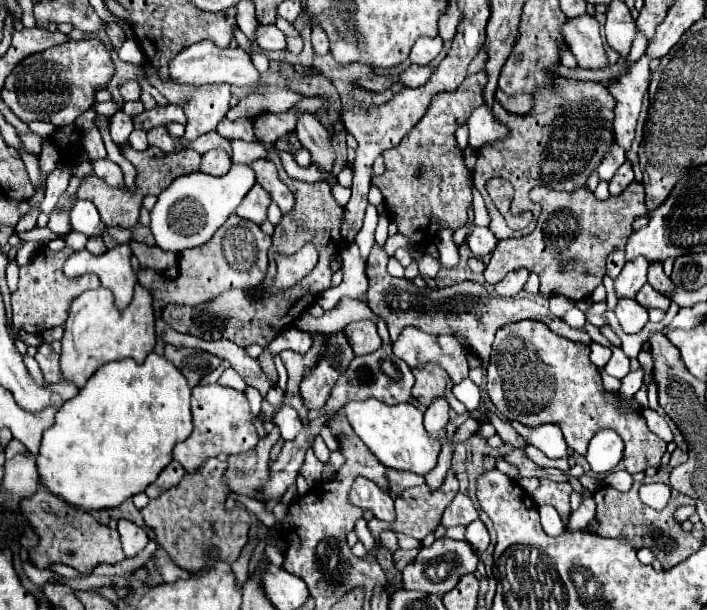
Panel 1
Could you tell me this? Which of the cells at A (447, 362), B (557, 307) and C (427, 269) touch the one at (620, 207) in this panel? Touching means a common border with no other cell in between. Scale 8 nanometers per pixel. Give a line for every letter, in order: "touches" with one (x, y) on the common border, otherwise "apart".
A: apart
B: touches (564, 295)
C: apart

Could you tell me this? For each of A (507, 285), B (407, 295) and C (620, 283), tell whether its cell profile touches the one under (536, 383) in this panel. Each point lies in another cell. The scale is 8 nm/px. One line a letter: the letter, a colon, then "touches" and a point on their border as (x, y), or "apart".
A: apart
B: touches (532, 320)
C: apart

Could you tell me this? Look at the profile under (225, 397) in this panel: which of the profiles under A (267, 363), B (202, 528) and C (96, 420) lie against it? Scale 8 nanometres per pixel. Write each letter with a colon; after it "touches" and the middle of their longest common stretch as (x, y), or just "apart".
A: apart
B: touches (201, 464)
C: touches (191, 421)

